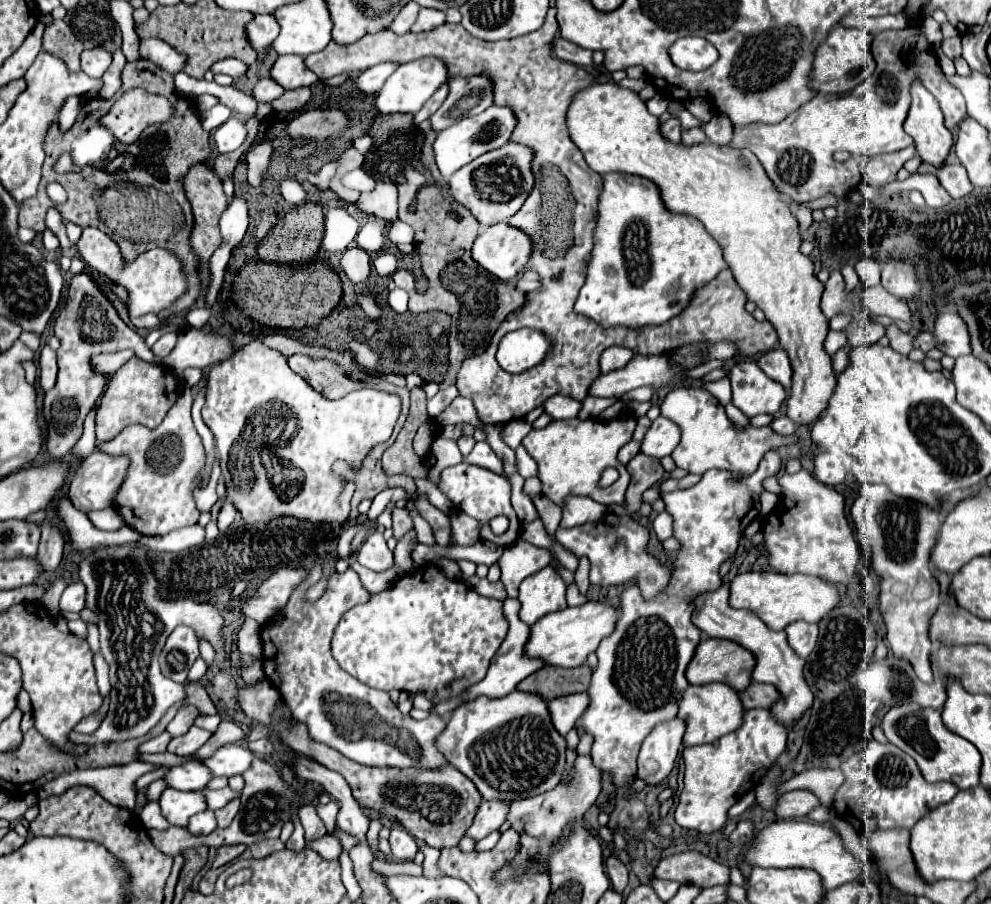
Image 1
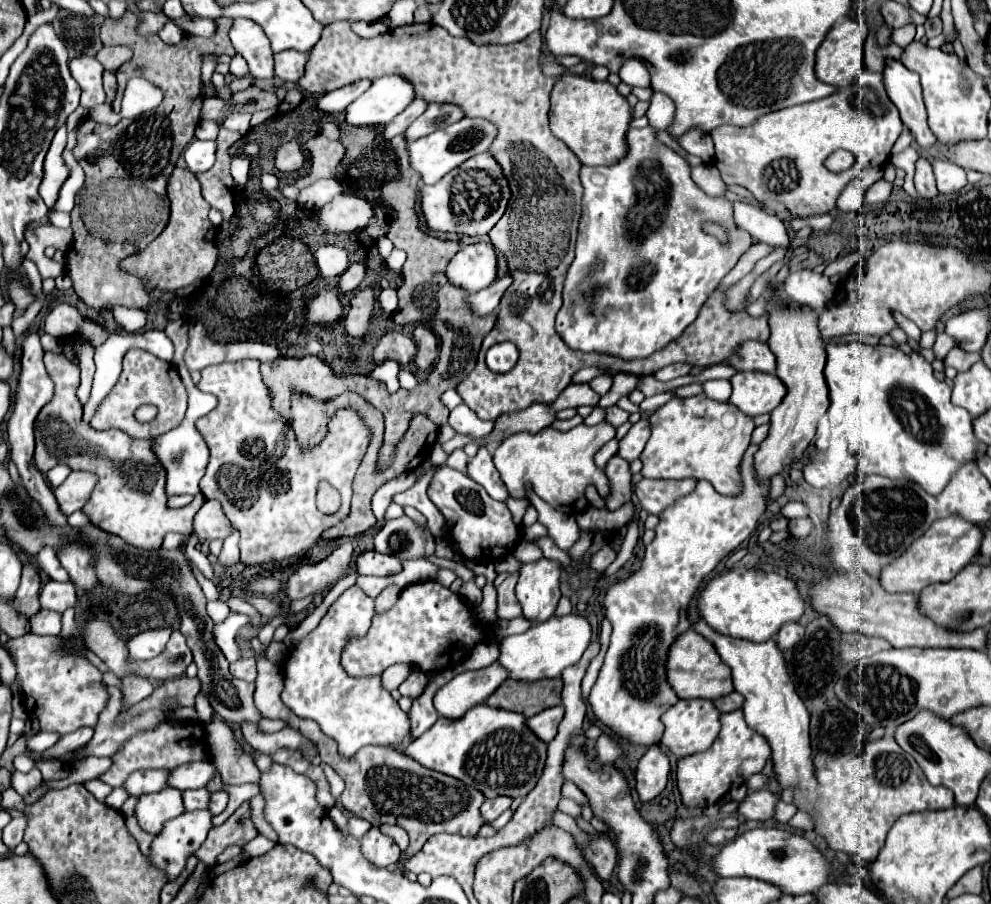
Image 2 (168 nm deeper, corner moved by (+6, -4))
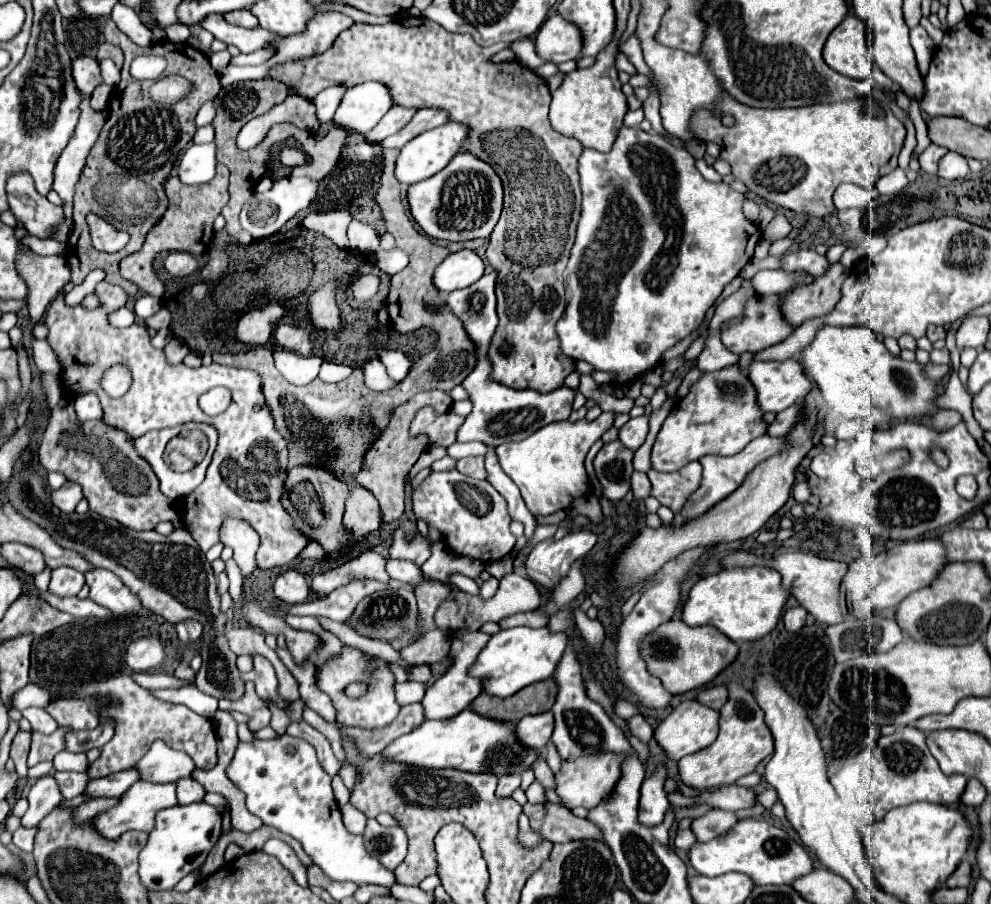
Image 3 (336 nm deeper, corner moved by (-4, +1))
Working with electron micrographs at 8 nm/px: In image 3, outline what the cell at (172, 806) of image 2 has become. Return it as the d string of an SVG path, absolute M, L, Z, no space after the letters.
M138 780L134 782L120 798L118 804L96 814L92 820L94 830L102 836L106 836L108 840L118 840L118 836L122 836L128 830L142 830L142 832L150 832L150 828L154 826L154 816L158 810L168 808L168 806L176 806L176 792L174 792L174 784L154 784L154 782L144 782Z

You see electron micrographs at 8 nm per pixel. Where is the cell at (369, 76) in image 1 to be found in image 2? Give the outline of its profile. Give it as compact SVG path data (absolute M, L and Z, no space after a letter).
M362 79L350 85L344 85L340 89L334 89L330 93L324 93L322 97L318 97L318 109L326 111L326 113L338 113L344 111L356 97L360 97L368 87L372 85L370 79Z

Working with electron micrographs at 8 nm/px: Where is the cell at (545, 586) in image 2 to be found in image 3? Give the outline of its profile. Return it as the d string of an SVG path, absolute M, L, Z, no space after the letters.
M588 528L570 532L560 540L548 538L538 542L526 560L528 576L544 588L554 588L568 574L572 562L590 552L594 544L596 534Z

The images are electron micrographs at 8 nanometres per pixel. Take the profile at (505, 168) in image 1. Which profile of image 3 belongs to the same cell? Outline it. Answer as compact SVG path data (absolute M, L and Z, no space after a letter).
M456 154L442 172L408 186L408 208L430 238L446 242L488 238L502 212L502 182L486 162L470 154Z

